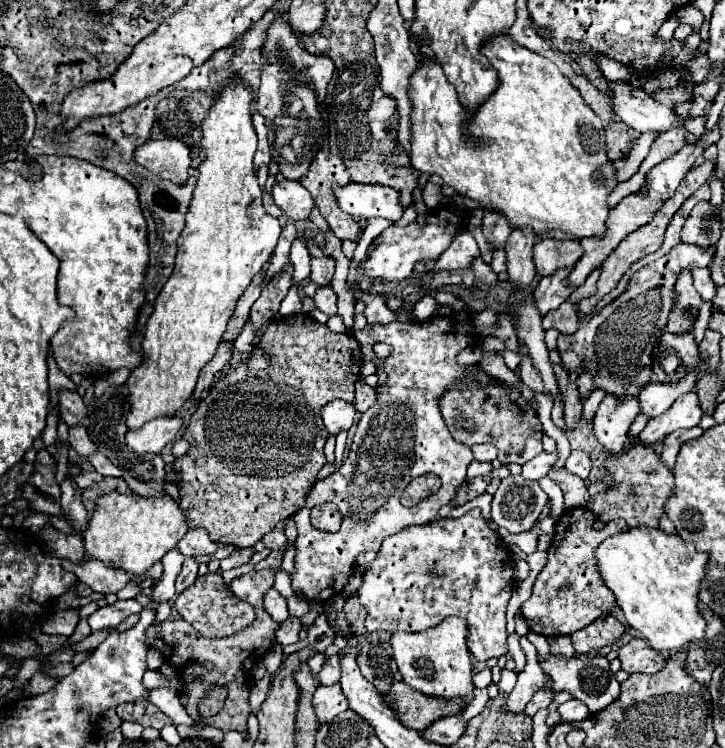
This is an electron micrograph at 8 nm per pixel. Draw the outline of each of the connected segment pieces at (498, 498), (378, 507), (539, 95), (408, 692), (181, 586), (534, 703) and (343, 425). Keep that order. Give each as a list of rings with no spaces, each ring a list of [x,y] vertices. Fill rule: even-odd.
[[[508,475],[500,481],[492,499],[492,521],[506,527],[510,533],[532,529],[542,513],[548,495],[540,489],[538,481],[522,479],[522,475]]]
[[[436,315],[424,323],[368,323],[364,329],[352,333],[360,345],[386,343],[392,347],[392,353],[382,365],[386,381],[376,385],[378,399],[366,413],[362,413],[348,459],[342,463],[340,471],[316,483],[306,499],[306,507],[294,515],[298,525],[296,573],[292,575],[294,593],[310,601],[328,601],[346,585],[358,553],[378,551],[386,537],[404,527],[430,523],[436,519],[438,509],[454,499],[456,489],[466,479],[466,467],[474,457],[470,447],[456,443],[446,429],[438,407],[440,397],[456,383],[462,383],[462,387],[486,387],[488,383],[498,383],[492,375],[468,373],[470,369],[466,365],[456,363],[456,355],[476,341],[472,329],[470,321],[456,315]],[[428,473],[440,477],[440,491],[416,507],[402,507],[400,495],[406,485],[414,477]],[[326,501],[336,503],[344,517],[338,533],[324,533],[310,525],[310,509]]]
[[[502,33],[490,37],[484,43],[482,55],[486,55],[490,65],[498,73],[500,83],[494,95],[490,95],[490,99],[486,99],[470,115],[458,101],[456,89],[444,77],[440,63],[434,59],[434,53],[428,45],[428,37],[422,35],[422,41],[416,49],[418,67],[412,73],[408,85],[412,105],[412,167],[420,173],[440,175],[444,179],[444,185],[454,187],[460,195],[476,199],[482,205],[506,215],[512,227],[532,225],[536,235],[544,235],[548,231],[562,231],[572,235],[574,239],[604,235],[604,221],[610,213],[606,199],[618,183],[616,169],[606,159],[602,121],[594,115],[594,111],[590,111],[590,107],[586,107],[580,93],[570,85],[570,81],[558,71],[552,61],[518,45],[510,35]]]
[[[402,681],[392,685],[392,691],[384,701],[396,711],[400,721],[414,731],[424,731],[434,721],[454,713],[458,715],[466,707],[466,703],[458,703],[458,699],[430,699]]]
[[[188,557],[176,579],[176,593],[182,593],[186,587],[190,587],[196,581],[196,577],[198,577],[198,563],[192,557]]]
[[[552,689],[538,691],[538,693],[532,697],[532,701],[526,705],[524,713],[530,715],[530,717],[534,717],[534,713],[536,713],[538,709],[544,709],[544,707],[548,707],[548,705],[552,703],[552,697],[554,697],[554,691],[552,691]]]
[[[334,399],[328,405],[322,407],[322,419],[324,425],[328,429],[330,435],[338,435],[340,431],[348,431],[354,423],[354,405],[342,401],[342,399]]]

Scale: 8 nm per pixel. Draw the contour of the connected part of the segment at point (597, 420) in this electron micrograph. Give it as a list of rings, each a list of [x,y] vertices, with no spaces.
[[[606,395],[602,399],[602,403],[594,415],[594,435],[608,453],[622,453],[622,449],[628,443],[628,429],[638,413],[640,413],[640,407],[638,407],[638,399],[634,395],[624,395],[622,399],[618,399],[618,395]]]

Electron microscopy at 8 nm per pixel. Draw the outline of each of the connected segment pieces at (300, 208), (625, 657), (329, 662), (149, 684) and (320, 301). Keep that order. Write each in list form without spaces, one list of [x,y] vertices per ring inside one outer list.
[[[288,179],[272,187],[272,197],[274,197],[274,203],[284,211],[284,215],[294,221],[308,219],[314,207],[314,201],[306,191],[306,187],[302,187],[300,183],[292,183]]]
[[[632,639],[630,643],[620,647],[620,661],[622,661],[622,669],[626,673],[658,673],[664,665],[666,659],[670,659],[668,655],[658,655],[658,651],[654,651],[652,647],[648,647],[648,643],[644,639]]]
[[[328,657],[320,669],[320,683],[322,685],[334,685],[340,679],[340,657]]]
[[[146,671],[142,685],[146,685],[146,689],[158,689],[158,687],[164,687],[164,679],[166,677],[160,671]]]
[[[330,285],[326,287],[318,287],[316,295],[314,295],[314,305],[326,313],[328,317],[336,315],[336,293],[330,289]]]

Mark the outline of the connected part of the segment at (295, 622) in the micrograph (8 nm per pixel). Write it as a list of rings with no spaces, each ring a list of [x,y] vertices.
[[[288,617],[280,629],[276,631],[276,641],[280,645],[290,645],[290,643],[296,643],[298,641],[298,631],[300,631],[300,619],[298,617]]]

